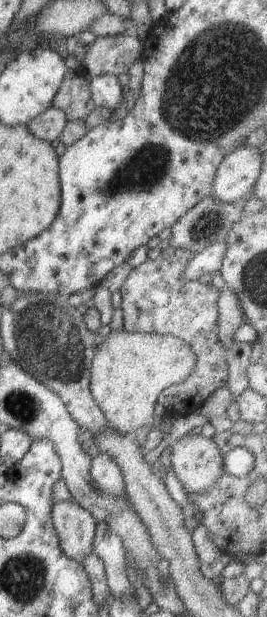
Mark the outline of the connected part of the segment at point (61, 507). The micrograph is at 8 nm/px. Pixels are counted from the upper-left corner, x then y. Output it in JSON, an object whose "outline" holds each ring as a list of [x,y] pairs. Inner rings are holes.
{"outline":[[[73,498],[55,501],[51,515],[62,552],[70,560],[82,563],[93,553],[97,520]]]}

